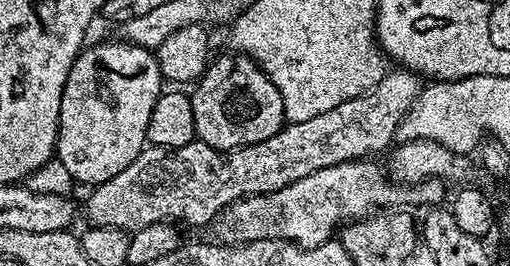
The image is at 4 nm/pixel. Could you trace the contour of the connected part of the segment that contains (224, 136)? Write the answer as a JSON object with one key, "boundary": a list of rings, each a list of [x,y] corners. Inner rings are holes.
{"boundary":[[[229,53],[213,60],[210,66],[193,84],[190,100],[192,101],[192,121],[196,121],[194,130],[197,142],[206,143],[217,151],[231,151],[237,147],[256,145],[260,141],[268,141],[286,123],[284,101],[280,97],[280,89],[272,85],[272,81],[259,69],[258,64],[249,55]]]}

